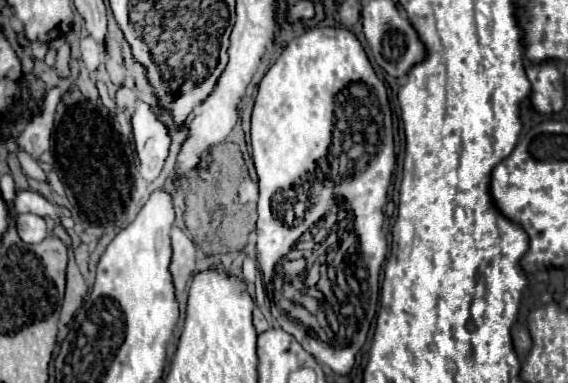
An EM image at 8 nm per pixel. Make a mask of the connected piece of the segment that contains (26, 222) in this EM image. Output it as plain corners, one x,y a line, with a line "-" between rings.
20,214
16,220
16,230
26,244
38,244
46,238
46,222
34,214

